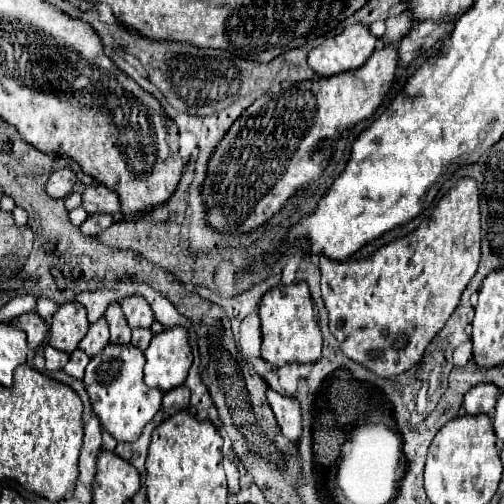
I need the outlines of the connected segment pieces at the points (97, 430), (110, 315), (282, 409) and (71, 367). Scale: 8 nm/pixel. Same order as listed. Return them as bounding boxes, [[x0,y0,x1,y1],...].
[[80,416,102,490],[106,304,130,344],[266,388,302,442],[62,350,90,380]]

